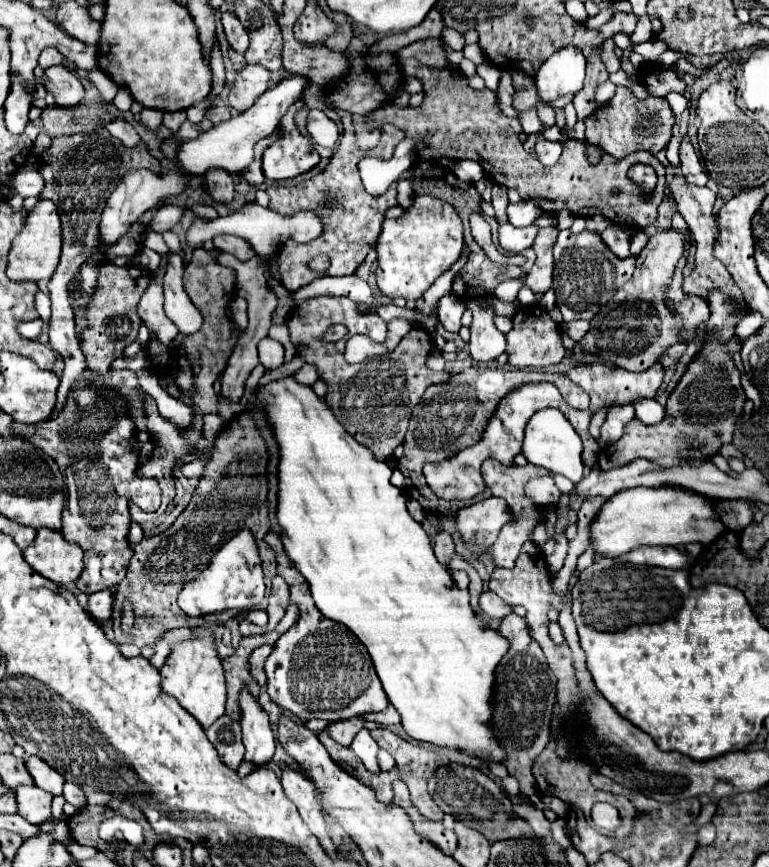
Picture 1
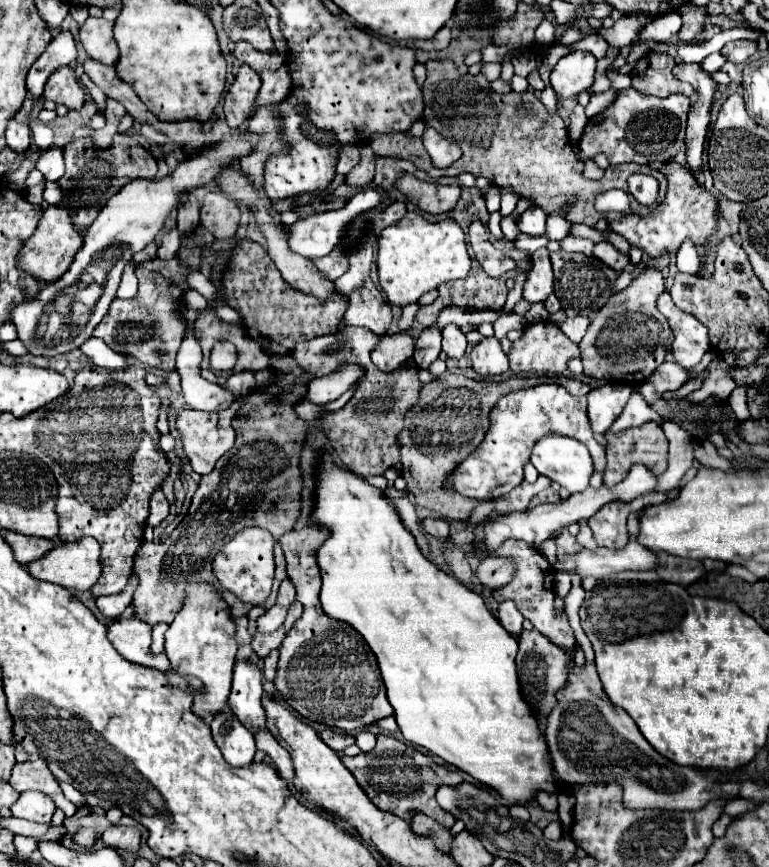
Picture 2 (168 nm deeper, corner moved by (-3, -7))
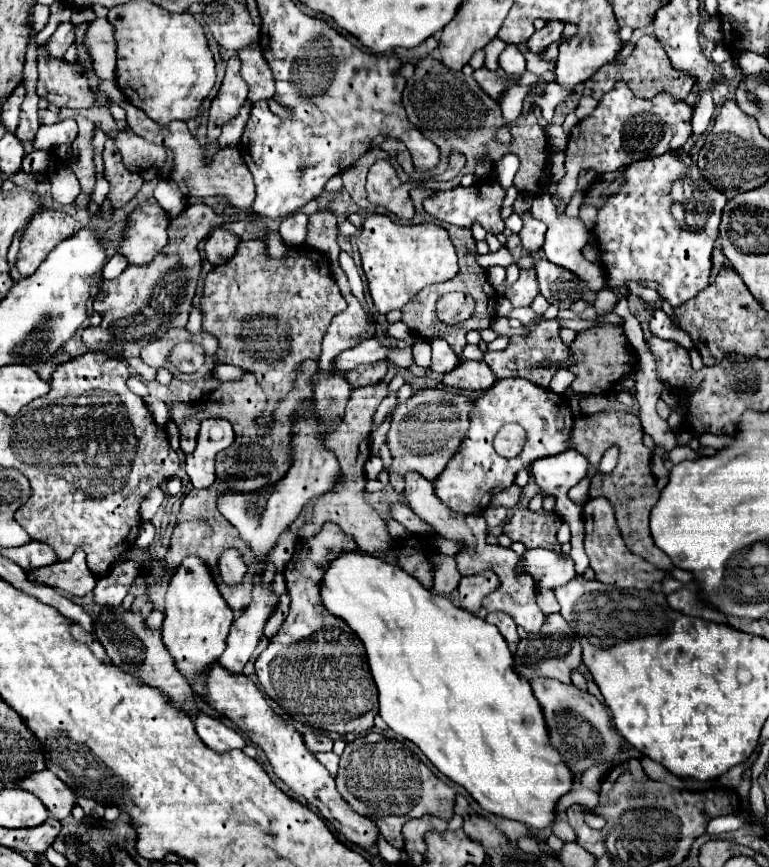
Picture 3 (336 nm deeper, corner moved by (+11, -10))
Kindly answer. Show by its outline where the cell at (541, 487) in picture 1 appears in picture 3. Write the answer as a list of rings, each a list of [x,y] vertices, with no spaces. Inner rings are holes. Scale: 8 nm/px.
[[[528,507],[516,509],[508,525],[504,525],[504,533],[512,541],[520,541],[526,547],[542,547],[560,551],[560,543],[556,541],[556,531],[562,519],[554,511],[530,511]]]

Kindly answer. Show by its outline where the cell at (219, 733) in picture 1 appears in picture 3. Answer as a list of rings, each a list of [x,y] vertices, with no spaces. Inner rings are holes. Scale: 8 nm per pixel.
[[[200,713],[194,719],[194,725],[196,725],[196,733],[204,741],[204,745],[216,753],[228,753],[228,751],[246,747],[246,741],[240,733],[236,733],[234,729],[226,727],[222,721],[218,721],[206,713]]]

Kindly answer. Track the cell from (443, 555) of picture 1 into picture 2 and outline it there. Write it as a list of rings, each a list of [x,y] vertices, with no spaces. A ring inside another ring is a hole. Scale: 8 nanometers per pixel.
[[[424,518],[424,520],[422,520],[422,528],[424,528],[428,534],[432,534],[432,536],[436,536],[436,538],[440,538],[440,540],[450,534],[450,524],[448,524],[446,520]]]

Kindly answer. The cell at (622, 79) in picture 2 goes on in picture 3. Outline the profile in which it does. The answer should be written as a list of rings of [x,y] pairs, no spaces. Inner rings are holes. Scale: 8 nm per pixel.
[[[582,95],[582,97],[580,97],[580,103],[578,103],[578,107],[576,107],[576,117],[582,121],[584,117],[588,117],[588,115],[596,109],[596,105],[598,105],[598,101],[596,101],[594,97]]]

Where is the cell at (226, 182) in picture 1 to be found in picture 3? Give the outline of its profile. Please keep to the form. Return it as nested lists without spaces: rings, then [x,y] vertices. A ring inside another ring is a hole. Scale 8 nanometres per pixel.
[[[214,227],[206,237],[206,257],[212,265],[220,265],[222,261],[228,261],[236,253],[238,237],[230,233],[224,227]]]

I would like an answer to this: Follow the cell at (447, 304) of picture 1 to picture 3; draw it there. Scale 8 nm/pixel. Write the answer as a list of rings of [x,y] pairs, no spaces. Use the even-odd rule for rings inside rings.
[[[434,337],[430,341],[430,347],[432,347],[432,365],[430,369],[434,373],[448,373],[452,371],[456,365],[458,365],[458,355],[454,355],[454,351],[450,349],[450,345],[446,343],[446,339],[442,337]]]

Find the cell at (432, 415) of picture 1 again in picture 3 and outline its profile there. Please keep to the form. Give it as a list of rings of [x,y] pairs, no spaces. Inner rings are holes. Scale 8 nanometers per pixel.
[[[422,387],[422,389],[416,389],[416,393],[408,401],[404,401],[402,405],[398,405],[394,409],[392,431],[388,431],[388,449],[390,449],[392,459],[394,459],[394,463],[390,467],[390,485],[394,487],[394,491],[400,497],[404,497],[404,475],[408,471],[416,471],[434,483],[438,479],[438,475],[446,469],[448,461],[456,455],[460,443],[466,437],[466,431],[470,425],[468,411],[472,409],[472,401],[474,399],[468,399],[464,395],[452,395],[452,393],[438,391],[438,387]]]

